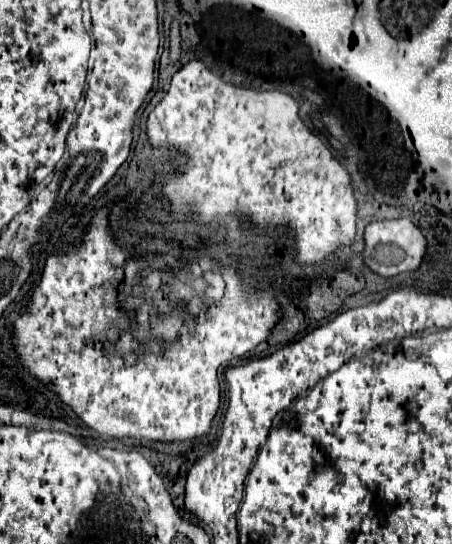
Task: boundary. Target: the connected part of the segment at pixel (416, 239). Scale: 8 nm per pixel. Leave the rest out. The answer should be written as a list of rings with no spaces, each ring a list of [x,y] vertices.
[[[384,220],[384,222],[372,222],[366,226],[366,250],[364,250],[364,262],[370,270],[374,270],[380,276],[396,276],[400,272],[418,270],[424,256],[426,256],[426,238],[422,236],[420,228],[414,226],[410,220]]]

